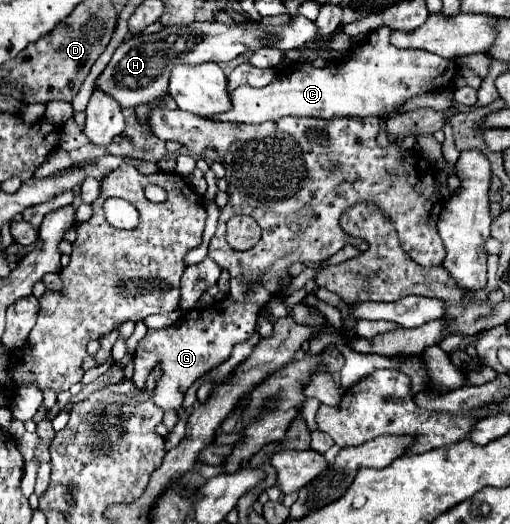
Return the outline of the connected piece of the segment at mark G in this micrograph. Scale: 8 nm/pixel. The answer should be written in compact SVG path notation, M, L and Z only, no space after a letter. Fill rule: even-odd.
M162 108L162 110L152 110L152 116L150 116L148 124L152 126L154 136L158 136L160 140L180 142L180 144L186 146L192 154L196 154L196 156L202 156L202 154L204 154L206 160L224 164L226 170L228 170L228 174L232 176L232 180L234 180L234 176L236 176L236 182L230 182L230 188L228 188L228 204L220 210L218 228L216 228L216 234L212 236L210 248L208 248L208 256L210 256L220 268L224 268L224 270L230 272L230 294L228 294L228 298L220 304L220 310L216 312L216 316L204 318L204 324L202 324L202 320L192 322L192 324L186 324L186 322L182 320L182 322L178 322L176 326L168 326L168 328L160 328L160 330L148 330L148 334L138 342L138 348L136 348L136 352L134 352L134 376L132 376L132 378L134 378L136 386L144 386L146 374L148 374L156 364L162 364L164 374L162 374L162 378L160 378L160 382L158 382L158 392L156 392L156 402L158 402L158 406L162 406L162 410L170 410L170 408L178 410L178 408L182 406L182 398L184 398L186 390L188 390L202 374L206 374L208 370L212 370L212 368L220 366L224 360L228 360L228 356L232 354L232 348L234 348L238 342L248 340L248 338L256 332L256 320L258 320L260 308L264 308L266 302L270 302L278 292L282 292L282 290L292 282L292 276L288 274L288 268L290 268L294 262L306 262L306 264L326 262L326 260L332 258L338 250L342 250L346 244L352 244L352 246L356 246L356 248L360 248L360 250L366 250L368 242L364 242L364 240L360 240L360 238L354 238L352 234L346 234L346 232L340 228L340 216L346 212L346 208L352 208L352 206L358 204L358 202L372 202L372 204L376 204L376 208L380 210L380 214L386 216L386 218L390 220L390 224L396 228L398 238L400 238L400 246L410 254L410 258L412 258L414 262L418 262L418 264L422 264L422 266L438 266L438 264L442 264L444 250L442 250L442 240L438 238L436 222L438 222L438 214L440 214L440 210L442 210L442 202L444 202L444 200L442 200L440 192L436 190L436 182L434 182L436 174L434 174L434 168L432 168L426 160L422 160L420 156L414 156L414 154L408 154L406 158L402 158L398 144L392 144L392 146L388 146L388 148L380 148L380 146L376 144L376 136L378 136L378 132L380 132L380 120L378 120L378 118L332 118L332 120L322 120L322 118L282 118L282 120L264 122L264 124L238 124L238 122L214 122L214 120L210 120L210 118L198 118L198 116L194 116L194 114L186 114L184 110L178 110L178 108L176 108L176 110ZM234 214L250 214L250 216L256 218L256 222L260 224L260 228L262 228L262 238L260 238L258 246L254 246L252 250L238 252L238 250L232 250L230 246L226 246L226 238L224 238L226 220L232 218Z

